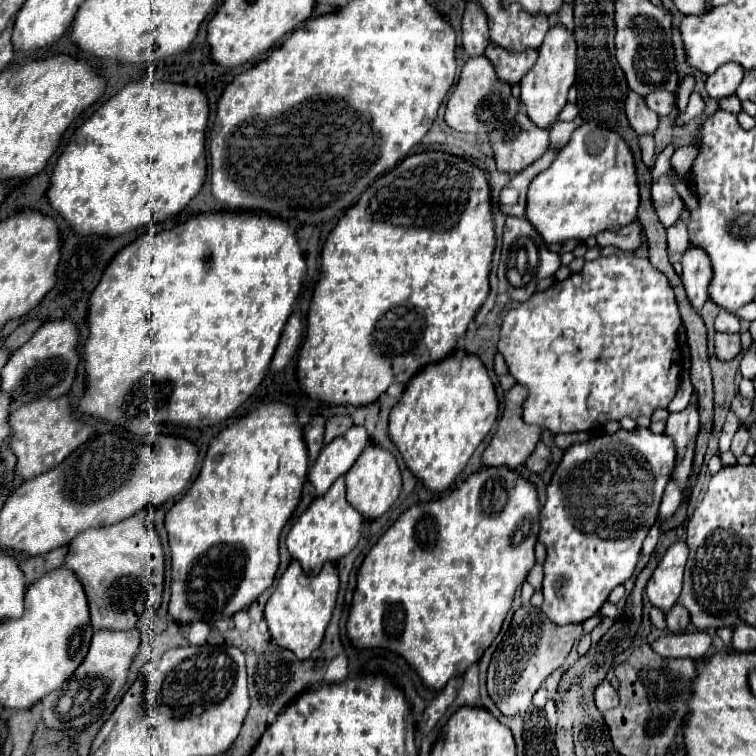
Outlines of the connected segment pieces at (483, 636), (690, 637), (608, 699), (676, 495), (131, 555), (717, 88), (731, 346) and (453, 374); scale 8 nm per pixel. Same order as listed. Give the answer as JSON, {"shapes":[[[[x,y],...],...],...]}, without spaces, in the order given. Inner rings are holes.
{"shapes":[[[[483,468],[475,474],[471,474],[459,488],[455,488],[451,494],[431,500],[431,502],[423,502],[417,506],[411,506],[409,510],[405,510],[399,520],[379,538],[379,542],[369,550],[369,554],[365,556],[359,572],[357,572],[357,588],[353,594],[353,602],[351,602],[351,610],[349,610],[349,618],[347,618],[347,636],[351,640],[351,646],[357,650],[371,650],[371,648],[385,648],[391,650],[395,654],[399,654],[401,658],[407,660],[407,664],[419,674],[419,678],[423,680],[423,684],[431,690],[443,690],[445,684],[455,678],[461,676],[471,664],[475,664],[483,652],[491,646],[491,642],[495,640],[495,636],[501,630],[501,624],[513,604],[513,594],[515,590],[525,582],[527,572],[533,568],[535,564],[535,554],[533,554],[533,546],[537,542],[537,532],[539,532],[539,500],[537,500],[537,492],[535,486],[531,482],[527,482],[523,476],[511,472],[509,468]],[[459,564],[467,564],[471,568],[469,574],[463,574],[457,566]]],[[[695,630],[695,632],[665,632],[661,638],[657,638],[655,642],[651,642],[653,652],[657,652],[659,656],[683,656],[683,658],[693,658],[699,660],[707,654],[707,650],[711,648],[711,636],[707,632]]],[[[603,680],[597,690],[595,690],[595,702],[597,702],[597,708],[599,712],[605,712],[609,708],[615,708],[619,704],[619,694],[617,690],[611,686],[609,680]]],[[[669,482],[669,484],[667,484],[667,490],[665,490],[665,496],[663,496],[663,502],[661,502],[659,520],[671,516],[671,514],[679,508],[679,498],[681,498],[679,486],[675,486],[675,482]]],[[[131,516],[123,522],[117,522],[107,528],[91,528],[79,534],[71,544],[69,552],[65,556],[65,568],[73,570],[77,580],[81,582],[87,602],[89,602],[89,614],[91,614],[91,626],[93,630],[131,630],[139,622],[143,610],[147,592],[151,590],[149,576],[159,570],[163,572],[163,548],[159,542],[159,536],[153,532],[153,528],[147,528],[145,520],[141,516]]],[[[735,62],[723,64],[719,70],[715,70],[711,76],[707,76],[705,80],[705,90],[711,98],[721,100],[727,98],[731,94],[735,94],[739,82],[743,80],[745,70],[741,66],[735,66]]],[[[715,334],[715,356],[721,362],[733,360],[741,352],[739,334]]],[[[449,356],[425,366],[407,382],[401,400],[389,414],[389,438],[417,480],[431,492],[447,490],[465,468],[473,450],[487,436],[499,414],[493,382],[479,358]]]]}

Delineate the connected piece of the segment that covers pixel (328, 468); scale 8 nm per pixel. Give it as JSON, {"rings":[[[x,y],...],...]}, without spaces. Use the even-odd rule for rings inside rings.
{"rings":[[[351,426],[347,434],[327,444],[309,470],[309,482],[315,488],[315,494],[325,494],[339,476],[347,474],[347,470],[369,444],[371,440],[367,438],[367,430],[363,430],[363,426]]]}

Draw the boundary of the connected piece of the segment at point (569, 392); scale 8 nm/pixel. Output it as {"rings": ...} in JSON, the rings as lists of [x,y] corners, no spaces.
{"rings":[[[613,254],[607,258],[597,258],[593,262],[585,262],[585,266],[579,274],[571,274],[569,278],[565,278],[561,282],[553,282],[553,286],[547,288],[545,292],[533,294],[533,298],[523,302],[519,308],[507,312],[507,316],[503,320],[499,352],[505,358],[509,374],[529,390],[529,394],[523,402],[523,412],[521,412],[523,420],[527,424],[535,424],[535,426],[541,426],[543,430],[559,434],[559,432],[579,432],[579,430],[599,428],[599,426],[605,426],[609,420],[621,420],[623,416],[631,416],[631,418],[637,418],[641,414],[651,416],[651,412],[655,408],[667,408],[667,404],[675,396],[675,390],[679,384],[679,372],[681,372],[681,352],[679,352],[679,344],[677,344],[677,328],[679,326],[681,326],[681,316],[677,310],[673,288],[671,288],[669,280],[657,268],[653,268],[653,264],[647,258],[641,258],[637,254]]]}

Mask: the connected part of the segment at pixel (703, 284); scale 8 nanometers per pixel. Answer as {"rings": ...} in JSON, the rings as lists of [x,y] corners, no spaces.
{"rings":[[[689,246],[681,258],[681,264],[681,280],[687,292],[687,300],[699,312],[707,300],[707,288],[711,282],[711,262],[703,250]]]}

